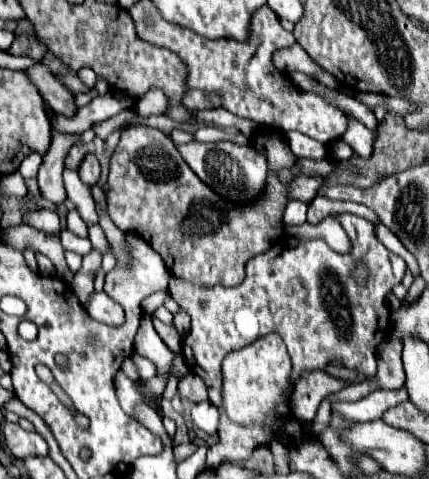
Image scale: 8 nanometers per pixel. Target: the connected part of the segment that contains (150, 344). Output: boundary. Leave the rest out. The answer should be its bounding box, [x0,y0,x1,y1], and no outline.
[134,315,178,377]

